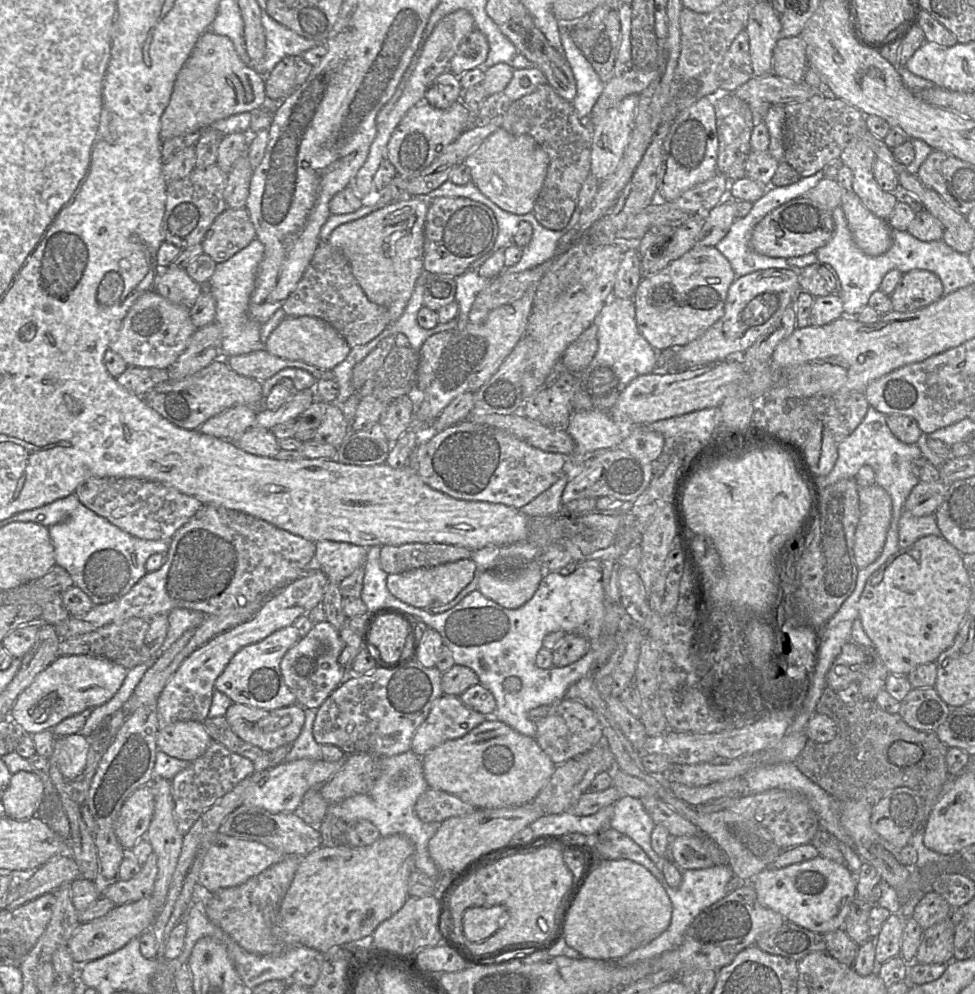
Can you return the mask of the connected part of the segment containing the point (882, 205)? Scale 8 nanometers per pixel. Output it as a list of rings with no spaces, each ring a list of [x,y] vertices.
[[[853,138],[839,157],[853,174],[852,190],[875,216],[889,220],[898,200],[896,193],[883,191],[874,177],[874,151],[861,139]]]

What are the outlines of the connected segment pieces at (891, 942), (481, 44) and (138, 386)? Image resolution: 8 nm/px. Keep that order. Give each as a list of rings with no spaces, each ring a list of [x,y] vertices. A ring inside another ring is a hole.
[[[895,912],[884,922],[875,941],[875,960],[879,964],[885,963],[890,958],[900,955],[902,933],[906,918]]]
[[[474,28],[459,45],[449,64],[449,71],[456,76],[475,69],[483,68],[489,52],[487,37]]]
[[[128,366],[116,380],[130,393],[142,397],[156,385],[168,381],[169,378],[167,369]]]

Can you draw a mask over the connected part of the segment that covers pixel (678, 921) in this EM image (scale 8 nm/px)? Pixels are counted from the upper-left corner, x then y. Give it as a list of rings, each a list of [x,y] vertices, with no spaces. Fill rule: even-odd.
[[[717,865],[704,869],[692,869],[686,870],[684,868],[678,868],[682,882],[679,887],[671,888],[665,879],[659,879],[658,881],[664,887],[672,904],[672,916],[669,927],[660,934],[657,938],[639,947],[628,955],[619,960],[603,960],[608,962],[615,962],[619,966],[630,966],[632,964],[653,958],[666,951],[677,949],[683,942],[685,932],[692,921],[707,907],[711,906],[715,902],[722,899],[727,895],[727,884],[733,877],[734,873],[730,866]]]

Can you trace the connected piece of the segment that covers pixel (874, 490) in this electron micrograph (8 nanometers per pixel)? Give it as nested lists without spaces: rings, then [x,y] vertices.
[[[876,483],[859,488],[859,509],[853,546],[858,570],[873,563],[883,550],[892,518],[891,497]]]

